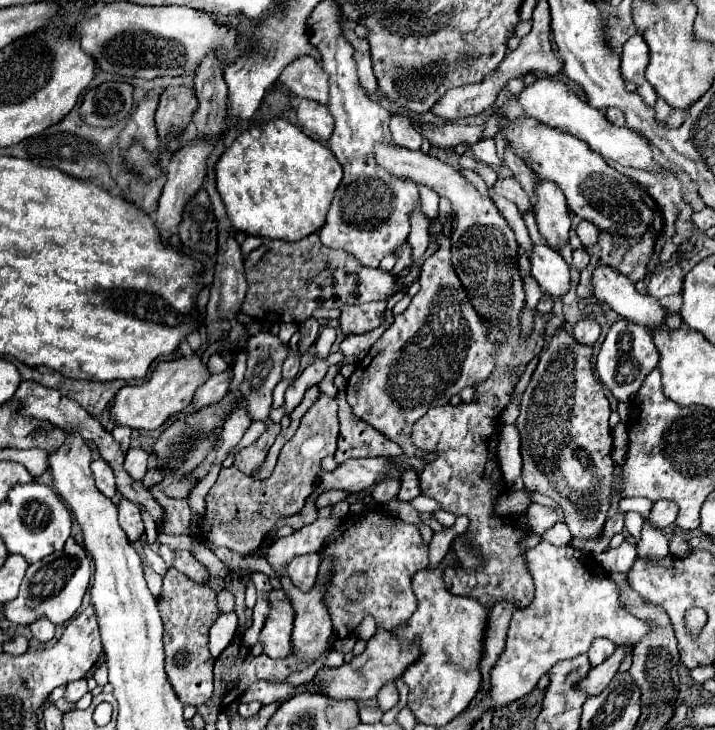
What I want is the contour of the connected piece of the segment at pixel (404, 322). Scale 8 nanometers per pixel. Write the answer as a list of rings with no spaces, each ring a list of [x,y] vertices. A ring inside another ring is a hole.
[[[444,228],[436,236],[436,240],[438,240],[438,250],[430,258],[426,258],[422,264],[420,278],[418,278],[418,284],[420,284],[418,294],[412,298],[410,306],[400,316],[394,316],[392,326],[378,338],[378,342],[370,348],[370,352],[356,364],[356,370],[352,372],[346,384],[348,404],[352,408],[352,414],[358,420],[364,420],[366,424],[382,432],[386,438],[394,440],[398,446],[402,446],[406,456],[416,456],[426,462],[436,460],[438,454],[424,452],[412,444],[410,432],[412,432],[414,422],[422,418],[430,408],[448,404],[450,398],[460,394],[464,388],[480,386],[494,370],[496,356],[500,348],[504,346],[504,342],[488,338],[490,328],[470,304],[470,298],[452,268],[450,236],[444,236]]]

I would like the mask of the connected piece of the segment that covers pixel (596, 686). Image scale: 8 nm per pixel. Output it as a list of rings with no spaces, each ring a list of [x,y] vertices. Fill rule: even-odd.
[[[630,642],[620,644],[620,646],[614,650],[614,654],[612,654],[610,658],[606,658],[602,664],[590,668],[586,680],[584,680],[580,686],[582,686],[590,696],[592,696],[592,694],[600,694],[600,692],[610,684],[610,680],[612,680],[614,674],[618,672],[620,662],[624,660],[626,652],[632,650],[632,646],[634,646],[634,644],[630,644]]]

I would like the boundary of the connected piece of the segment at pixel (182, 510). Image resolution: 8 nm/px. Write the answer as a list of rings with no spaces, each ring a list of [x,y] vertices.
[[[156,484],[148,490],[154,500],[162,506],[164,510],[164,518],[162,524],[158,524],[158,532],[170,534],[170,536],[182,536],[188,534],[192,536],[192,510],[190,510],[190,496],[186,498],[170,498],[164,494],[164,486]]]

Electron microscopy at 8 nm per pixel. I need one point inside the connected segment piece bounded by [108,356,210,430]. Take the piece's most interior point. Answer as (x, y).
(146, 407)

